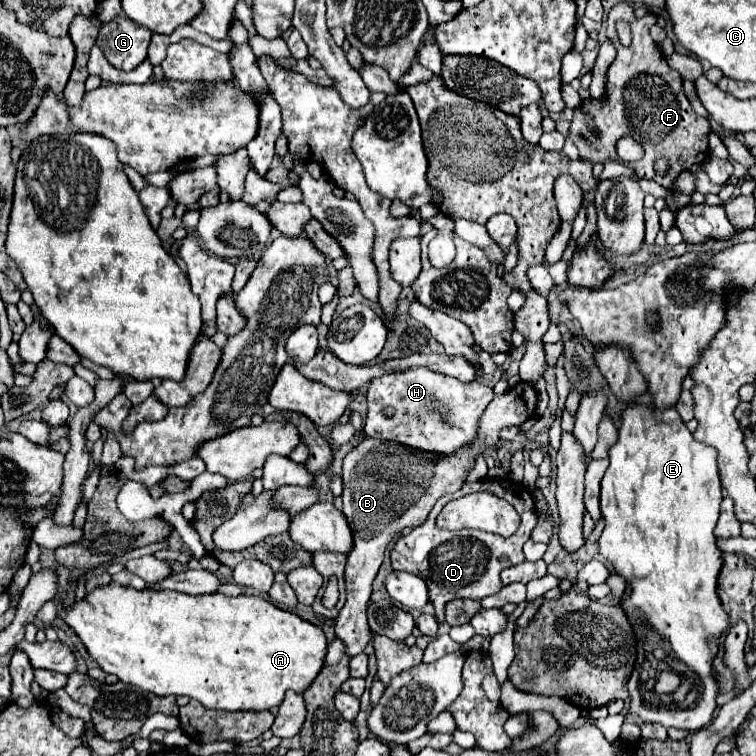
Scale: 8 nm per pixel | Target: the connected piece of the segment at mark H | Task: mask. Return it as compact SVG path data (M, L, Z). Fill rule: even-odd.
M409 368L399 374L385 374L369 384L369 414L365 434L369 438L393 440L425 452L451 454L475 438L479 418L493 396L493 388L483 382L473 380L463 384L457 378L433 372L429 368ZM389 408L393 410L393 416L385 414Z

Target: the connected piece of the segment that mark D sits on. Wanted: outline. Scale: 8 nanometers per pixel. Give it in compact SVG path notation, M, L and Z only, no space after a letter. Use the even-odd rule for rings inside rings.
M483 478L481 482L465 482L457 494L473 494L477 490L485 490L495 494L497 498L507 500L521 514L521 526L513 536L501 538L497 534L487 534L481 530L455 530L455 532L439 530L435 526L435 516L437 516L437 504L435 504L427 520L421 526L415 526L409 534L401 536L391 550L391 564L395 570L417 574L427 582L429 598L431 598L431 604L435 606L435 616L439 622L445 622L443 608L449 600L455 600L455 598L481 600L485 596L497 594L503 588L501 576L499 576L501 570L525 560L521 548L529 540L531 530L537 524L537 510L535 510L533 496L523 484L513 482L509 478L505 480Z

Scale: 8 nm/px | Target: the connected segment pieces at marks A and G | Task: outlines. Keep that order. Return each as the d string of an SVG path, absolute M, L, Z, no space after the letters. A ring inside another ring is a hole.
M111 582L109 586L95 588L85 596L85 602L79 602L59 616L79 634L89 654L107 674L115 674L119 680L157 696L189 696L199 700L205 708L217 710L261 712L277 708L287 688L303 694L315 682L327 654L327 638L319 626L259 596L247 594L227 598L223 594L189 596L171 590L139 592Z
M119 16L101 26L97 46L115 68L133 70L147 58L151 34L151 30L135 24L129 18Z

